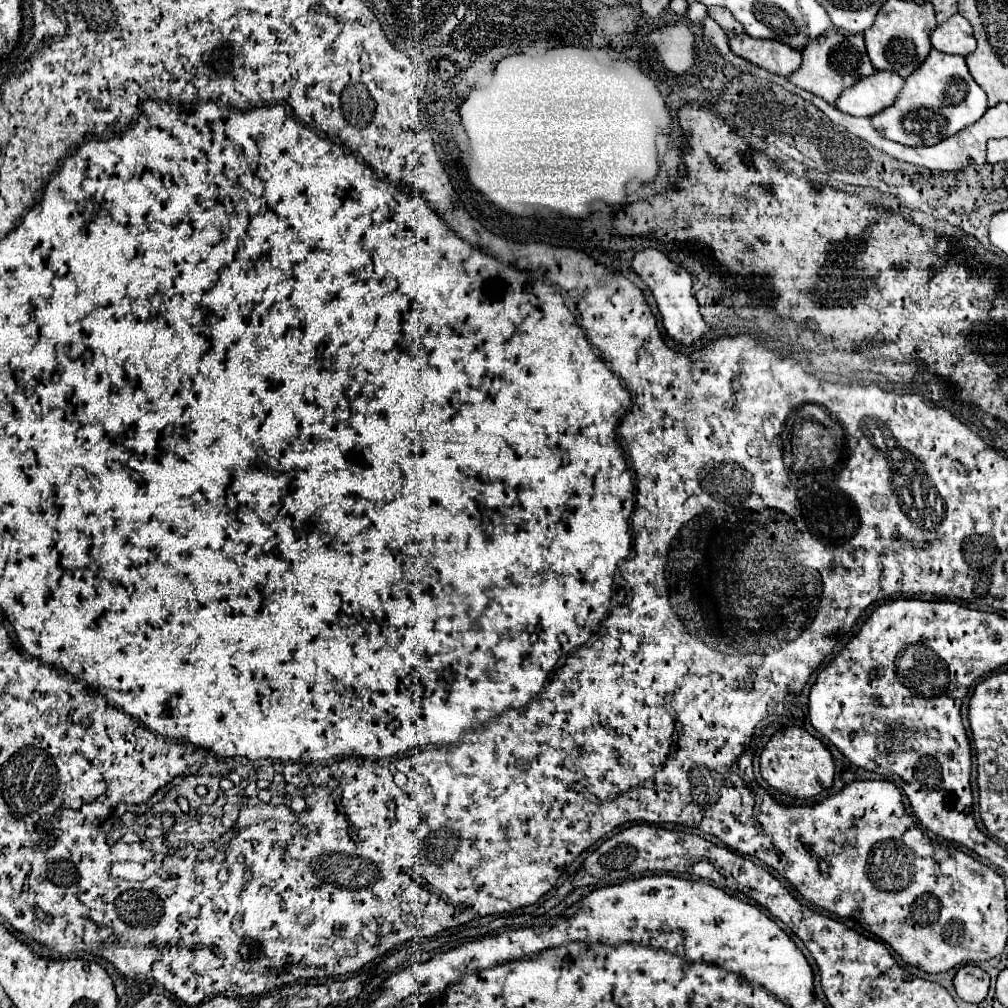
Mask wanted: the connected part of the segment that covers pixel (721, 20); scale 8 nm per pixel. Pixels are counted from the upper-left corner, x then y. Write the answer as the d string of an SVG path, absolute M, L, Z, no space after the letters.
M712 6L712 8L708 8L708 14L720 24L720 28L722 30L732 30L732 32L736 32L736 34L740 34L744 28L742 28L742 24L726 10L726 8L720 8L720 6Z

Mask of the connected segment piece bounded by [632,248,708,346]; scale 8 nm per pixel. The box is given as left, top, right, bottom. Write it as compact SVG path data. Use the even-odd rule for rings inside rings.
M646 248L642 252L636 252L636 256L632 258L632 268L644 280L644 284L652 290L654 300L656 300L658 310L660 310L660 316L662 316L662 324L664 324L668 336L672 340L680 342L680 344L686 344L686 346L700 340L704 336L704 332L708 330L708 326L706 326L706 322L702 320L702 316L698 312L696 298L692 296L692 278L690 278L690 274L682 266L668 260L656 248Z

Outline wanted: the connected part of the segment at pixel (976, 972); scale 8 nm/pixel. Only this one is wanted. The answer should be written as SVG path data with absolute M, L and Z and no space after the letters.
M974 964L960 966L954 976L956 994L964 1002L982 1002L988 994L988 986L990 986L988 972L982 970L980 966L974 966Z

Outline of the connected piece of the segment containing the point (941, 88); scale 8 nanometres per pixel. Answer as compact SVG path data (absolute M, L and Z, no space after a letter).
M930 50L928 58L906 78L896 102L868 120L888 140L904 146L932 146L976 122L986 108L986 94L970 76L966 60L956 54Z

